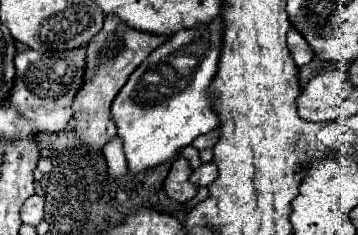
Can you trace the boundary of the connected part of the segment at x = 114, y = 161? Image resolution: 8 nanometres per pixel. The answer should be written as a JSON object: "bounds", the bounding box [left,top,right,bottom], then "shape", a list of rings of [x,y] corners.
{"bounds":[103,137,126,177],"shape":[[[112,137],[110,143],[105,145],[103,154],[106,163],[108,163],[108,169],[114,177],[126,173],[126,157],[124,157],[124,151],[122,151],[122,139],[120,137]]]}

